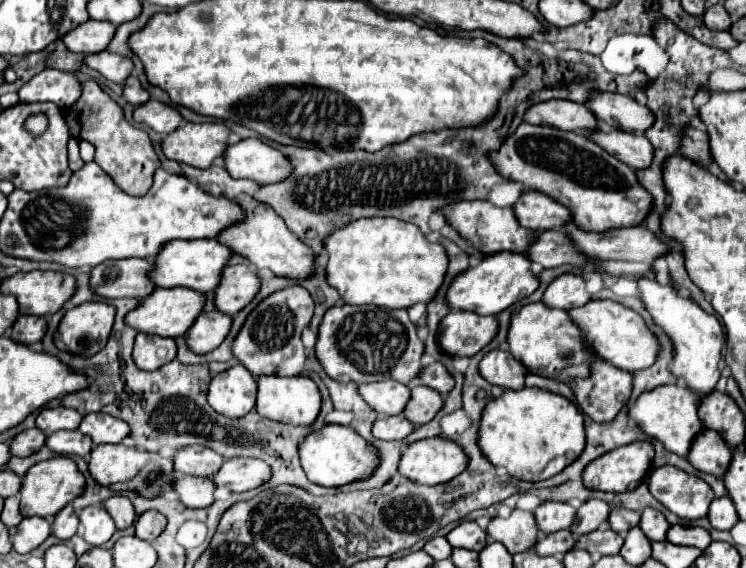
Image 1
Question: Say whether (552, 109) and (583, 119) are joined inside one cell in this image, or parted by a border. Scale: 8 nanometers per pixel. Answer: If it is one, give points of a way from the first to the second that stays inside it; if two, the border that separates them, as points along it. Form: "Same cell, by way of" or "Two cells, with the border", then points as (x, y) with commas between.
Same cell, by way of (575, 124)

